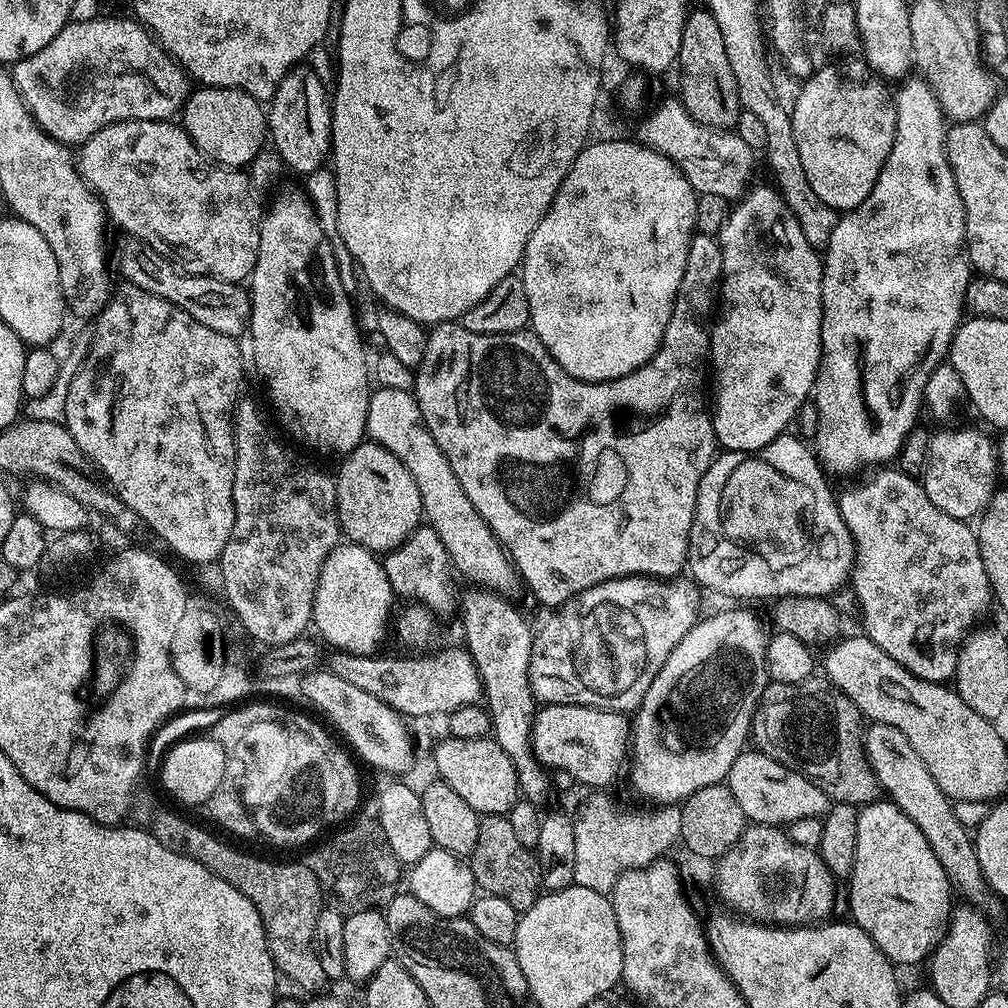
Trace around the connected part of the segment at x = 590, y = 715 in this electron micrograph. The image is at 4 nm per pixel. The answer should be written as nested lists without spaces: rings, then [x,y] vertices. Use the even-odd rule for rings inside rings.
[[[545,704],[532,723],[532,753],[545,769],[572,776],[577,785],[589,784],[589,789],[604,790],[620,772],[630,752],[630,720],[623,712],[608,712],[604,708],[591,708],[581,704]]]

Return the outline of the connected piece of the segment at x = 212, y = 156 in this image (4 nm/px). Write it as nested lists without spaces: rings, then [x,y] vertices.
[[[200,86],[184,101],[182,109],[182,127],[197,148],[209,160],[223,164],[225,168],[243,169],[251,165],[253,158],[262,151],[266,144],[266,112],[261,101],[255,100],[241,88],[209,88]]]

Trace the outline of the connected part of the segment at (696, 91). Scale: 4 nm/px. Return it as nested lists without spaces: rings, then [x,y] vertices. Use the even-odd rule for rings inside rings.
[[[704,6],[693,7],[684,19],[680,43],[680,93],[678,99],[699,124],[713,126],[735,125],[741,111],[738,98],[738,82],[734,82],[734,70],[730,70],[730,58],[726,58],[726,42],[722,42],[722,30],[714,22]]]

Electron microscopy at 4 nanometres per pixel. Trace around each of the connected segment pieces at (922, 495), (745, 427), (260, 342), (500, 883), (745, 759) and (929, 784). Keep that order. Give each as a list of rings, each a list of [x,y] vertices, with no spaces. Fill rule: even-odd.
[[[884,466],[873,472],[876,472],[873,476],[838,492],[840,513],[856,547],[850,585],[860,603],[863,635],[870,637],[874,646],[886,650],[910,674],[931,684],[944,684],[956,675],[958,649],[994,604],[976,533],[971,523],[938,510],[917,477],[908,476],[896,466]]]
[[[749,187],[731,205],[726,222],[718,234],[720,249],[724,255],[724,275],[719,295],[722,297],[723,303],[725,300],[728,305],[724,308],[724,317],[720,321],[718,321],[719,319],[715,321],[710,332],[710,364],[714,369],[714,384],[716,380],[716,400],[714,396],[714,407],[711,409],[711,414],[717,445],[729,452],[756,452],[759,448],[765,448],[770,442],[774,442],[774,438],[785,435],[789,431],[788,423],[791,420],[793,423],[799,417],[801,408],[809,403],[816,386],[816,375],[820,372],[824,262],[817,248],[810,246],[810,242],[806,242],[806,234],[802,234],[802,226],[798,226],[798,218],[794,218],[783,195],[775,187],[772,188]]]
[[[303,195],[288,196],[277,202],[268,214],[260,221],[260,245],[258,258],[250,277],[250,295],[252,297],[252,318],[250,321],[250,336],[252,332],[252,352],[256,355],[256,372],[268,383],[268,396],[280,415],[280,420],[301,440],[312,448],[321,448],[324,452],[340,452],[347,454],[365,439],[368,427],[366,414],[368,413],[368,398],[370,395],[370,360],[364,357],[365,341],[360,341],[361,325],[358,323],[357,313],[354,311],[354,300],[342,286],[342,278],[338,274],[338,266],[334,262],[334,250],[318,222],[315,209],[305,200]]]
[[[481,815],[478,846],[474,846],[470,867],[476,879],[476,887],[481,893],[506,898],[506,902],[510,902],[510,906],[514,906],[518,913],[530,910],[530,906],[534,906],[534,902],[542,895],[540,862],[533,849],[518,842],[507,815]]]
[[[758,750],[741,752],[740,757],[734,762],[734,766],[730,766],[726,783],[734,794],[734,798],[738,798],[738,806],[742,806],[742,810],[747,814],[752,824],[787,826],[790,822],[798,822],[798,818],[823,817],[830,807],[828,795],[814,781],[774,762],[774,758],[770,758]]]
[[[869,723],[863,738],[864,754],[868,757],[883,793],[886,796],[888,794],[889,801],[896,804],[925,835],[953,887],[962,888],[966,892],[983,889],[984,876],[981,874],[975,841],[969,829],[967,832],[956,816],[953,803],[931,777],[914,746],[906,742],[906,734],[894,726]]]

